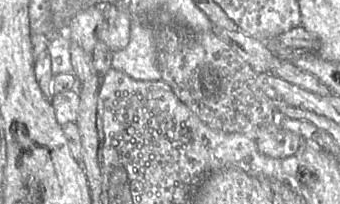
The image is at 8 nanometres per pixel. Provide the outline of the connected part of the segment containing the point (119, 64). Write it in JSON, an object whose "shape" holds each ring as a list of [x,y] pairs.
{"shape":[[[132,20],[129,43],[124,49],[113,52],[111,68],[139,81],[160,80],[153,30]]]}

